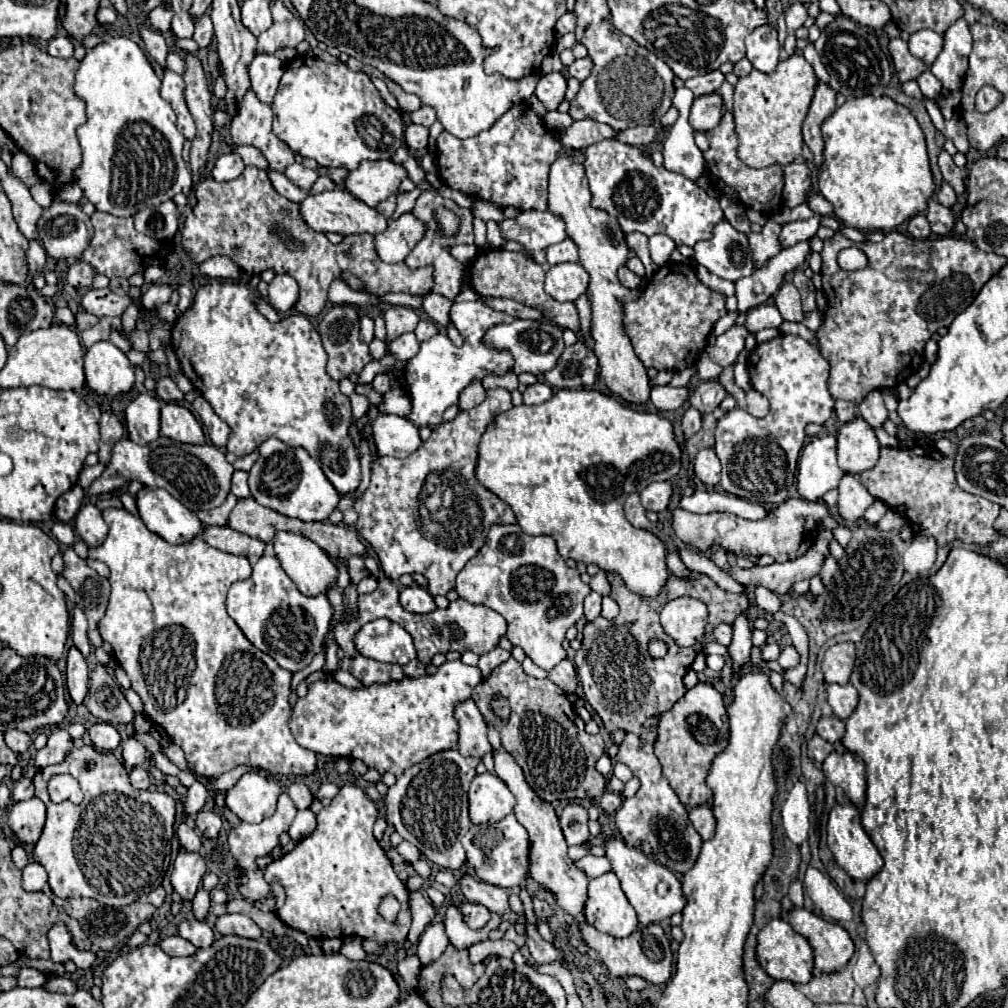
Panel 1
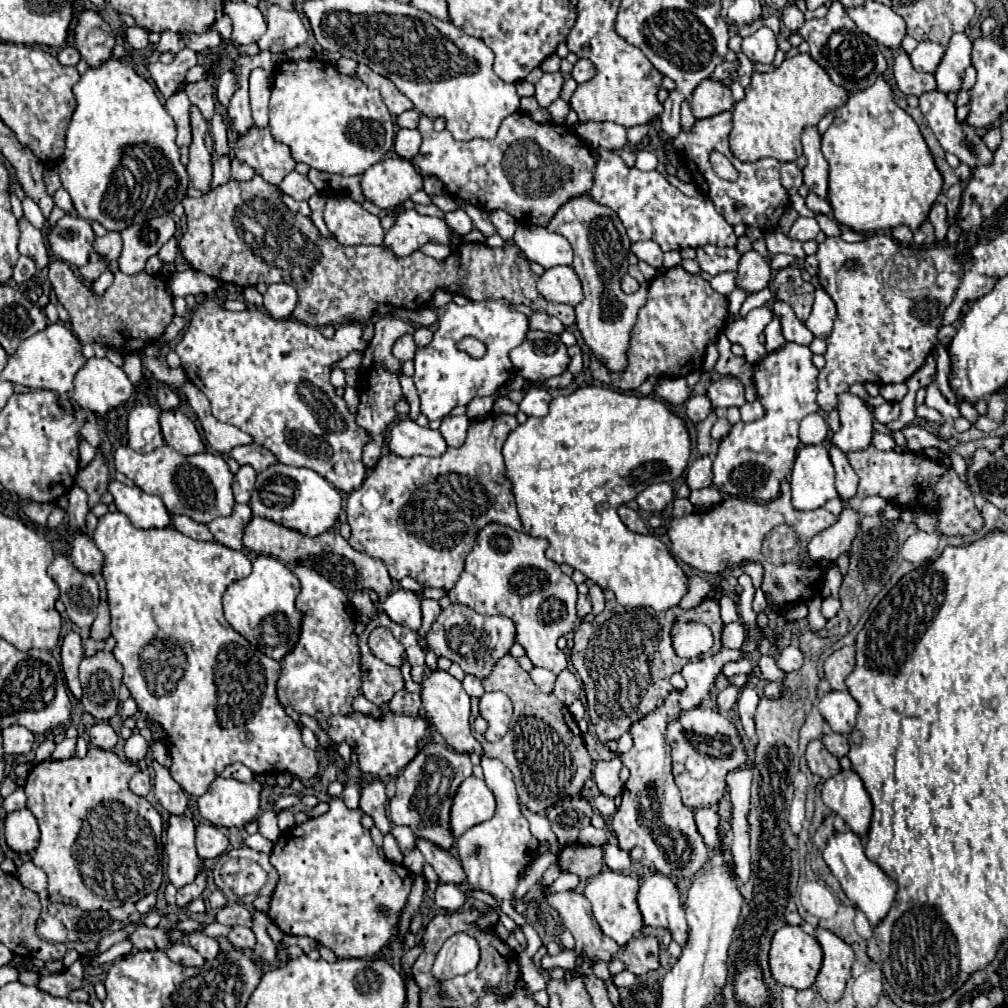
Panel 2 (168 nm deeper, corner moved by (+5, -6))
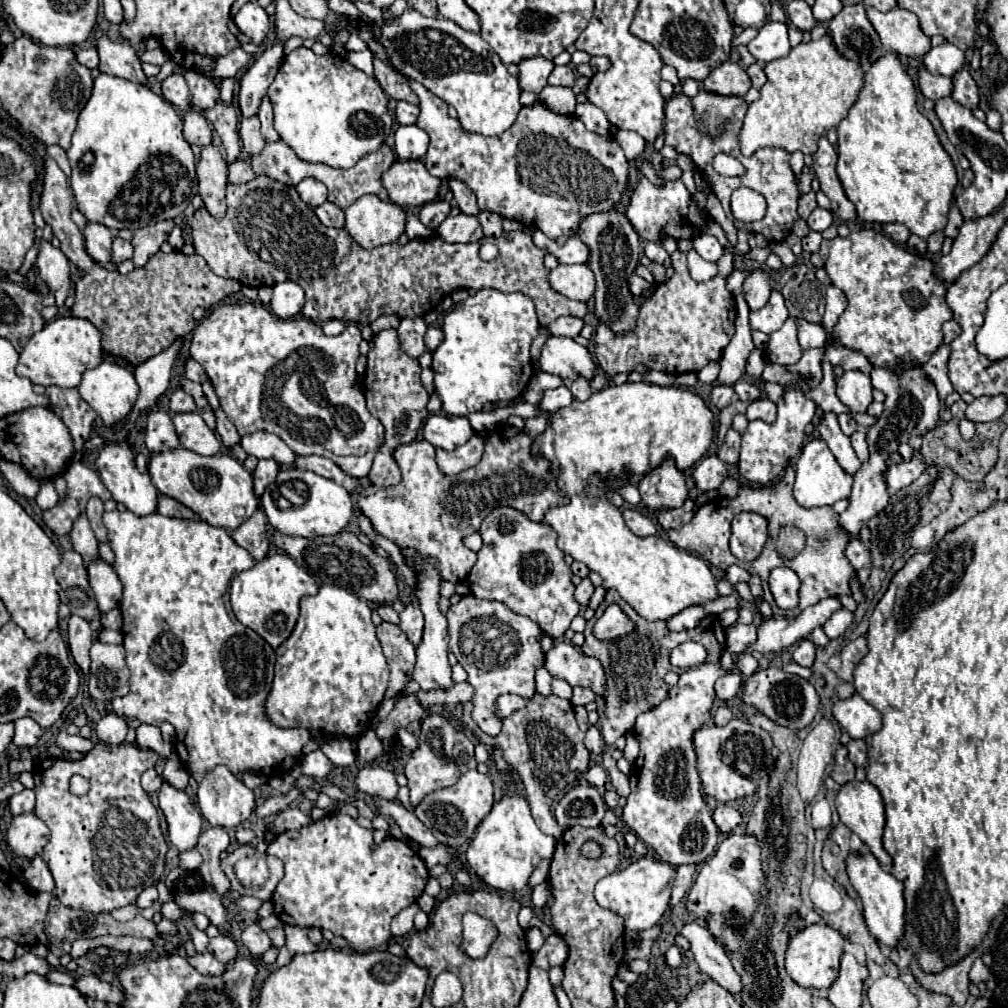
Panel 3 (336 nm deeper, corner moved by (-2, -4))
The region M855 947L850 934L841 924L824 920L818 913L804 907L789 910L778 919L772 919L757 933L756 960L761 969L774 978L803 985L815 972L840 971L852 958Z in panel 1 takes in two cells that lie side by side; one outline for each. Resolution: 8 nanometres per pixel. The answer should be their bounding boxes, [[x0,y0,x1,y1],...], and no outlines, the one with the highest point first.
[[784,907,856,972],[756,916,815,985]]

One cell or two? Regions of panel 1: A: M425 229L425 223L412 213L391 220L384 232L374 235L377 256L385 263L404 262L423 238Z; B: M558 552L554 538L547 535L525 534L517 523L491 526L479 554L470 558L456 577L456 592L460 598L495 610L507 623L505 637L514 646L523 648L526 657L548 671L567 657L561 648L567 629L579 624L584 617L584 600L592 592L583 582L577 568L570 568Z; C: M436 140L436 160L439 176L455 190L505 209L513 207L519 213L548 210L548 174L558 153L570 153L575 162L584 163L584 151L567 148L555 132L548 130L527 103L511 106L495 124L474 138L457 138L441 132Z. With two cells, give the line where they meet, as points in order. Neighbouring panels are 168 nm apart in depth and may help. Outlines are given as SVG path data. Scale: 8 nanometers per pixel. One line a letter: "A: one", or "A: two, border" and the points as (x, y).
A: one
B: one
C: one

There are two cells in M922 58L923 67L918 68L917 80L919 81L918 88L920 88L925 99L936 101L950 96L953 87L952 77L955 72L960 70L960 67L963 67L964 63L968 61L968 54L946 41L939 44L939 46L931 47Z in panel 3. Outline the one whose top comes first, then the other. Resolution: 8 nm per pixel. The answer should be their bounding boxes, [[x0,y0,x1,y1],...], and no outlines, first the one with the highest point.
[[922,42,968,77],[917,66,952,101]]

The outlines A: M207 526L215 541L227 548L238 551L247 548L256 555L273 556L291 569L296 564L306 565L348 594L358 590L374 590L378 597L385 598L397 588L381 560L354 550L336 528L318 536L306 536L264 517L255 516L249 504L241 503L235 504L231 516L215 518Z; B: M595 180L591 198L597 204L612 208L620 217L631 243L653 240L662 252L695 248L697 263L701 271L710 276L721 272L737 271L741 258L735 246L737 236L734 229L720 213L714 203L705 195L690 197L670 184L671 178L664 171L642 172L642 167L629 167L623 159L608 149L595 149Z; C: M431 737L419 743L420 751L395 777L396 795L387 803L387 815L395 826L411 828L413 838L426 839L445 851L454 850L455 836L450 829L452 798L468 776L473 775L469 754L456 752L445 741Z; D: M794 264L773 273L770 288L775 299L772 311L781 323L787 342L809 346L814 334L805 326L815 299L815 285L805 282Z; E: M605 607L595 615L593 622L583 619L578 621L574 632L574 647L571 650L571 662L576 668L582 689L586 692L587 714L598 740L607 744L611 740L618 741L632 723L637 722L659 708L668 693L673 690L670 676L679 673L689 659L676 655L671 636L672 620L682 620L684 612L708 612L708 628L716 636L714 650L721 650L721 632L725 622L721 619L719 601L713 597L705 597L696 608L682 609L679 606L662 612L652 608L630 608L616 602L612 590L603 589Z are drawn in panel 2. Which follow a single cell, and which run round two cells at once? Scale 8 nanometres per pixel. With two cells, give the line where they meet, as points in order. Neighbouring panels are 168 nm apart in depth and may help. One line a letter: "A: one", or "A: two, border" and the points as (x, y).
A: two, border (254, 515), (244, 526), (242, 543), (245, 547)
B: two, border (734, 248), (707, 243), (696, 249)
C: one
D: two, border (775, 299), (785, 301), (804, 323)
E: one

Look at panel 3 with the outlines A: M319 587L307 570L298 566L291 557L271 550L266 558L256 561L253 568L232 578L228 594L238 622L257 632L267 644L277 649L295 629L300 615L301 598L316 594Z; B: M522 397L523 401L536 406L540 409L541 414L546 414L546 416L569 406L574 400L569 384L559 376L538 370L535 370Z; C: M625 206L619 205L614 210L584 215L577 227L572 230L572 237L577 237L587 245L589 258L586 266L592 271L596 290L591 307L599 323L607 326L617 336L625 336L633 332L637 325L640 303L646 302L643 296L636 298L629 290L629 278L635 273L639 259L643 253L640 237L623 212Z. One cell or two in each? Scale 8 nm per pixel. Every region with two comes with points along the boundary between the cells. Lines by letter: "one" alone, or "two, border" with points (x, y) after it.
A: one
B: two, border (565, 383), (546, 389), (534, 405)
C: one

